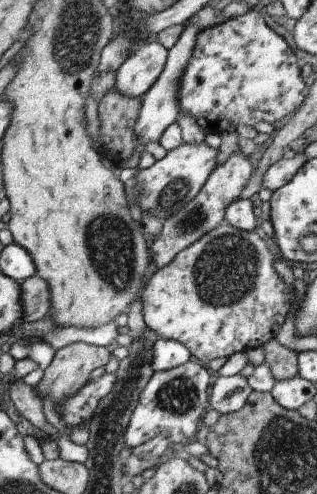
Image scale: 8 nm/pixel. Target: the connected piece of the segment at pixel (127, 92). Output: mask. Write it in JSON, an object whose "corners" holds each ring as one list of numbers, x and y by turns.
{"corners":[[159,43,137,44,137,49,131,51,124,63,121,63,119,70,115,73,114,89,120,96,126,98,140,98,140,96,157,80,158,74,162,71,167,58,167,49]]}

